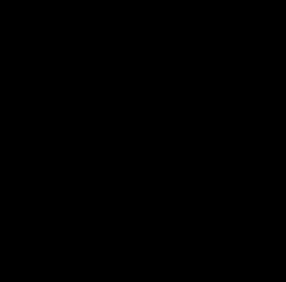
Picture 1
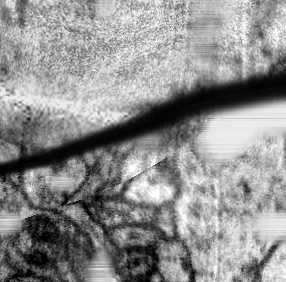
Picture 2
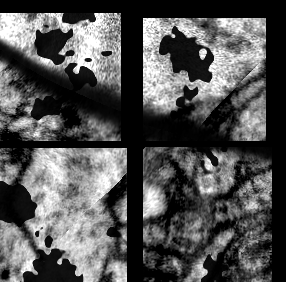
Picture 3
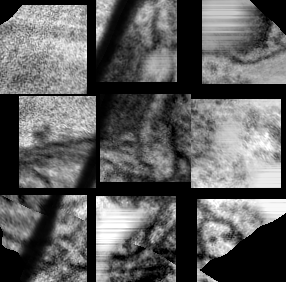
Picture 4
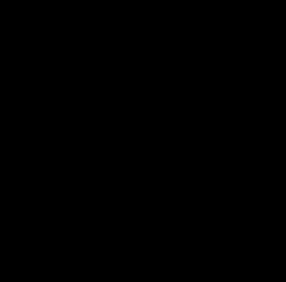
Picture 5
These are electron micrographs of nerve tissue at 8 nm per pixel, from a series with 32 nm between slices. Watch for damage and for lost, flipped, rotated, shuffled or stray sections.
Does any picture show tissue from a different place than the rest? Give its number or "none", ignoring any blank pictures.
none

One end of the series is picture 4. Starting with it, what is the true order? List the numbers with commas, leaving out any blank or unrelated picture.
4, 3, 2

